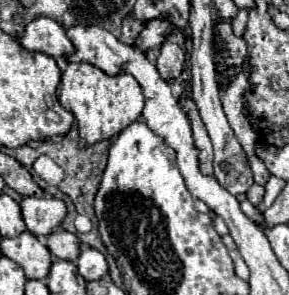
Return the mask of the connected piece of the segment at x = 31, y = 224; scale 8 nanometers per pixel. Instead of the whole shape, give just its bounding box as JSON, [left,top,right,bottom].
[21,197,67,237]

